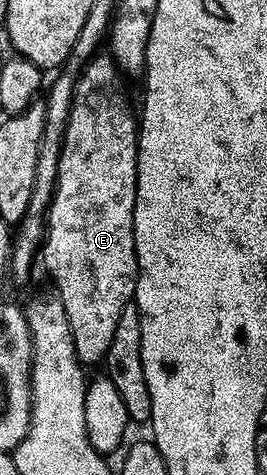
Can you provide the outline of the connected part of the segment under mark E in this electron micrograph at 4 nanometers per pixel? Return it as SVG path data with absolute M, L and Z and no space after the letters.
M96 56L82 67L81 77L75 83L75 95L71 101L71 115L65 128L63 137L63 147L59 157L59 167L57 168L57 184L55 185L55 195L51 201L51 206L45 215L45 237L41 247L41 266L51 273L51 278L55 281L57 296L63 301L65 316L69 316L69 325L77 328L77 349L79 360L84 367L91 368L104 361L109 352L109 343L113 340L111 327L121 320L121 312L134 299L135 285L139 279L139 261L135 255L135 229L133 228L133 216L135 215L135 193L137 192L137 160L139 159L139 127L137 125L137 114L131 111L131 106L127 103L127 94L123 91L121 71L115 64L114 58L110 56Z

